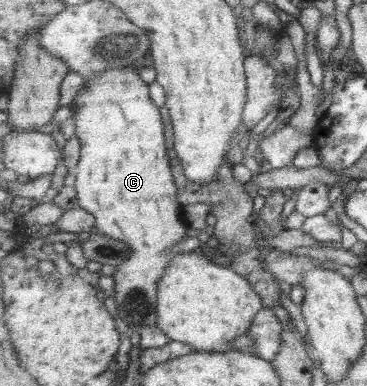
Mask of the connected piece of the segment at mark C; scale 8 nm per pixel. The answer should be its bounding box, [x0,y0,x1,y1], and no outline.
[71,64,193,335]

